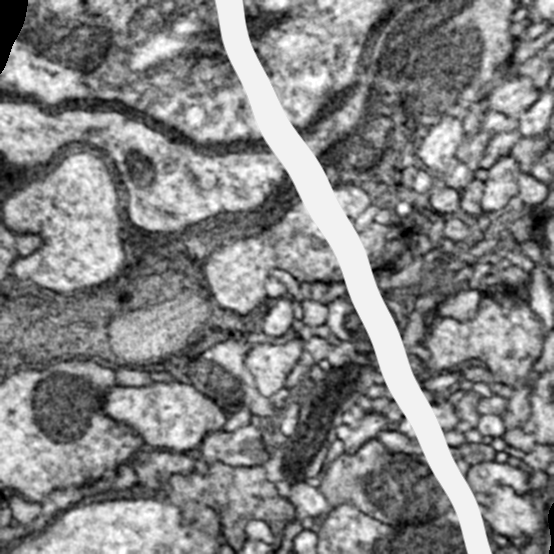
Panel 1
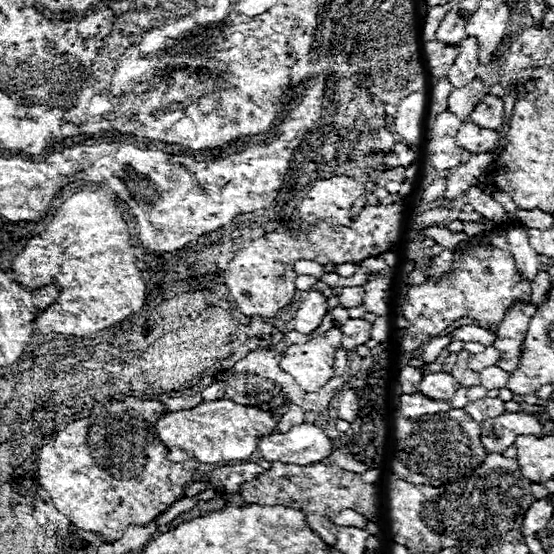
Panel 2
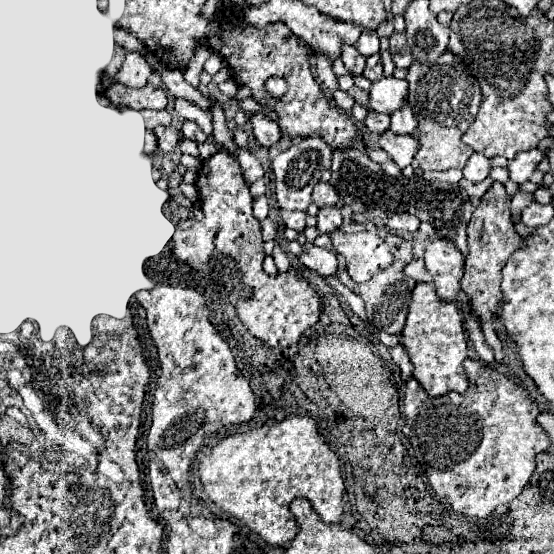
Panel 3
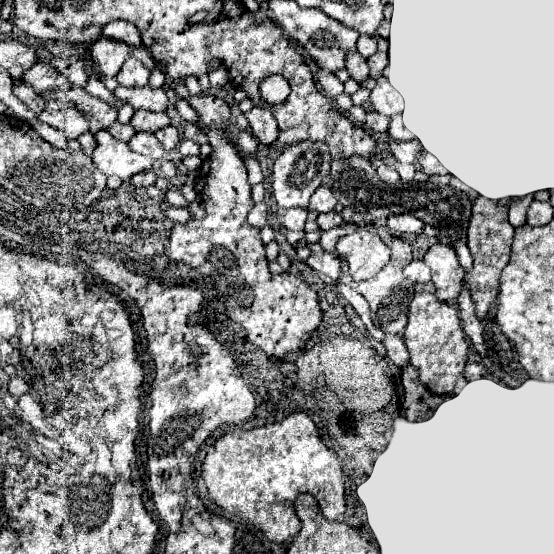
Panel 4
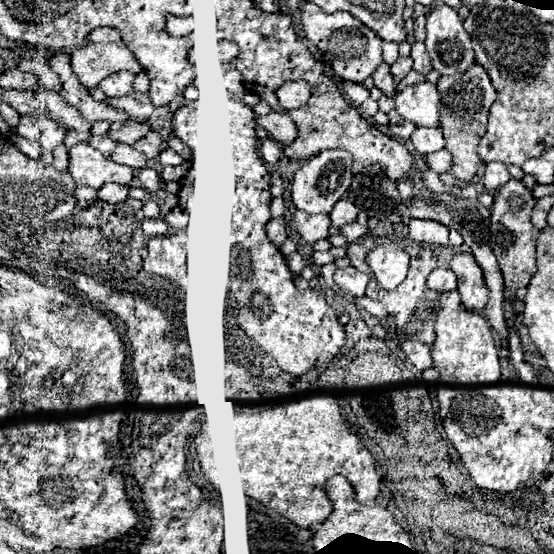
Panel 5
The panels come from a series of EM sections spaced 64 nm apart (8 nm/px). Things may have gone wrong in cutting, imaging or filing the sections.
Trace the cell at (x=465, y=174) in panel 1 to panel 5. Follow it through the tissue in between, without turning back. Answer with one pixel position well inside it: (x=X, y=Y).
(x=127, y=155)

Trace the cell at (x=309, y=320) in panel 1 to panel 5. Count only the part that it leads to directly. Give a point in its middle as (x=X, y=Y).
(x=312, y=227)

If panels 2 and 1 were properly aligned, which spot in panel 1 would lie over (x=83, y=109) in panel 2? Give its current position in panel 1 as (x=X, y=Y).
(x=102, y=74)

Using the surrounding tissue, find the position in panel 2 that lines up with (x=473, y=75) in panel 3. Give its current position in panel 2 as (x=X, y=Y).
(x=454, y=479)

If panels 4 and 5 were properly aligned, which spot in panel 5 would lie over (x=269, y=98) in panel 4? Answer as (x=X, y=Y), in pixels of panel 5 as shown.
(x=288, y=103)

